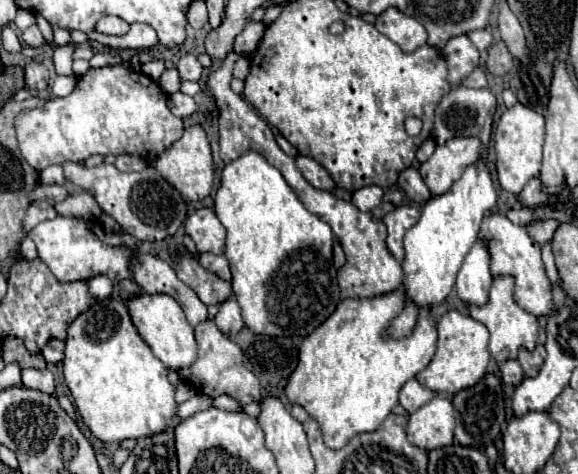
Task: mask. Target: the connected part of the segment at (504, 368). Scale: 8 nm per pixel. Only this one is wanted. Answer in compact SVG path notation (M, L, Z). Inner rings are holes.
M504 360L498 364L498 372L500 372L500 378L508 384L508 386L518 386L524 378L524 372L522 372L522 366L518 364L518 360Z

